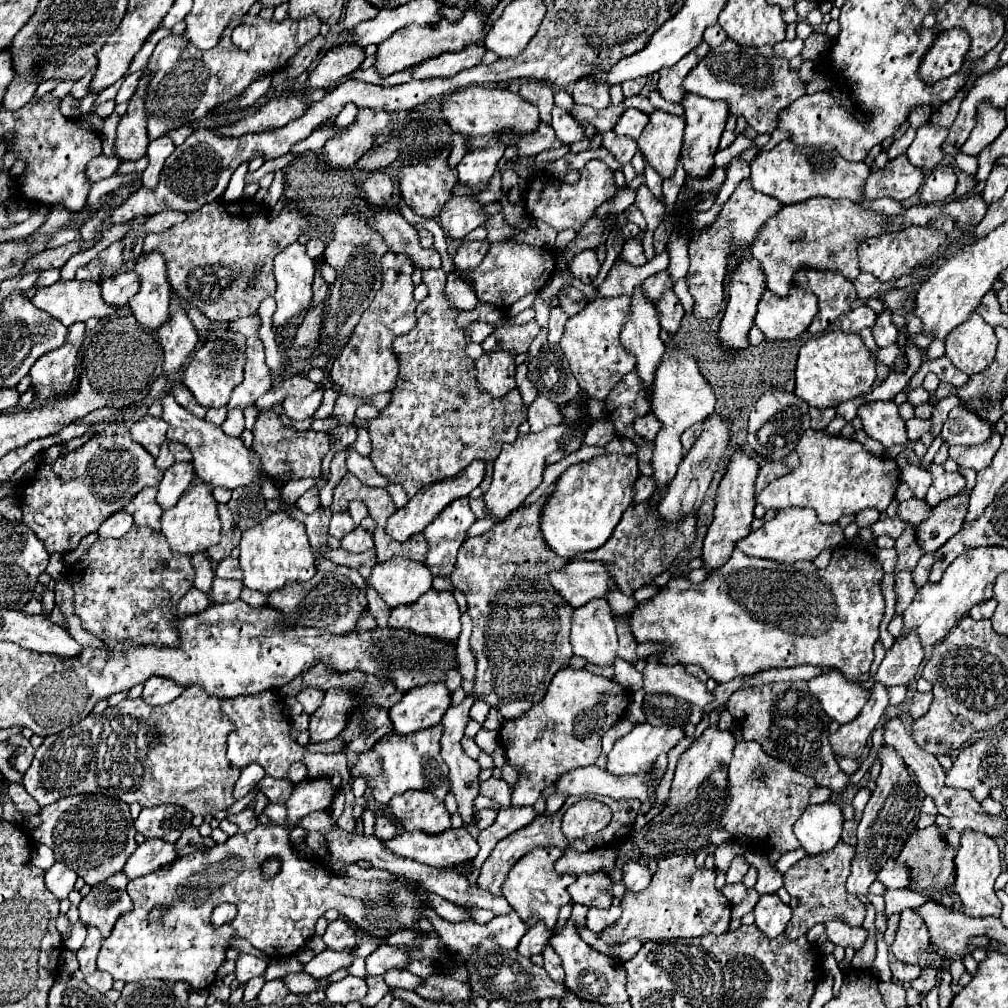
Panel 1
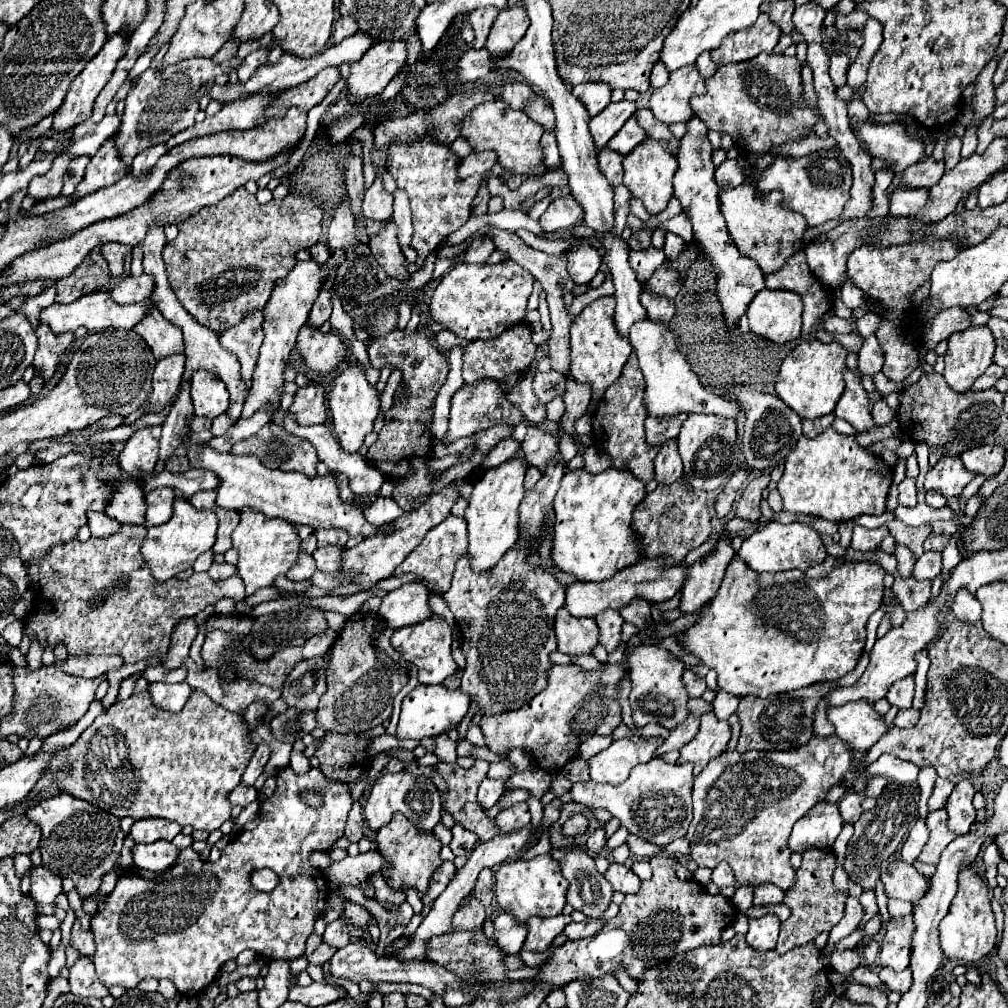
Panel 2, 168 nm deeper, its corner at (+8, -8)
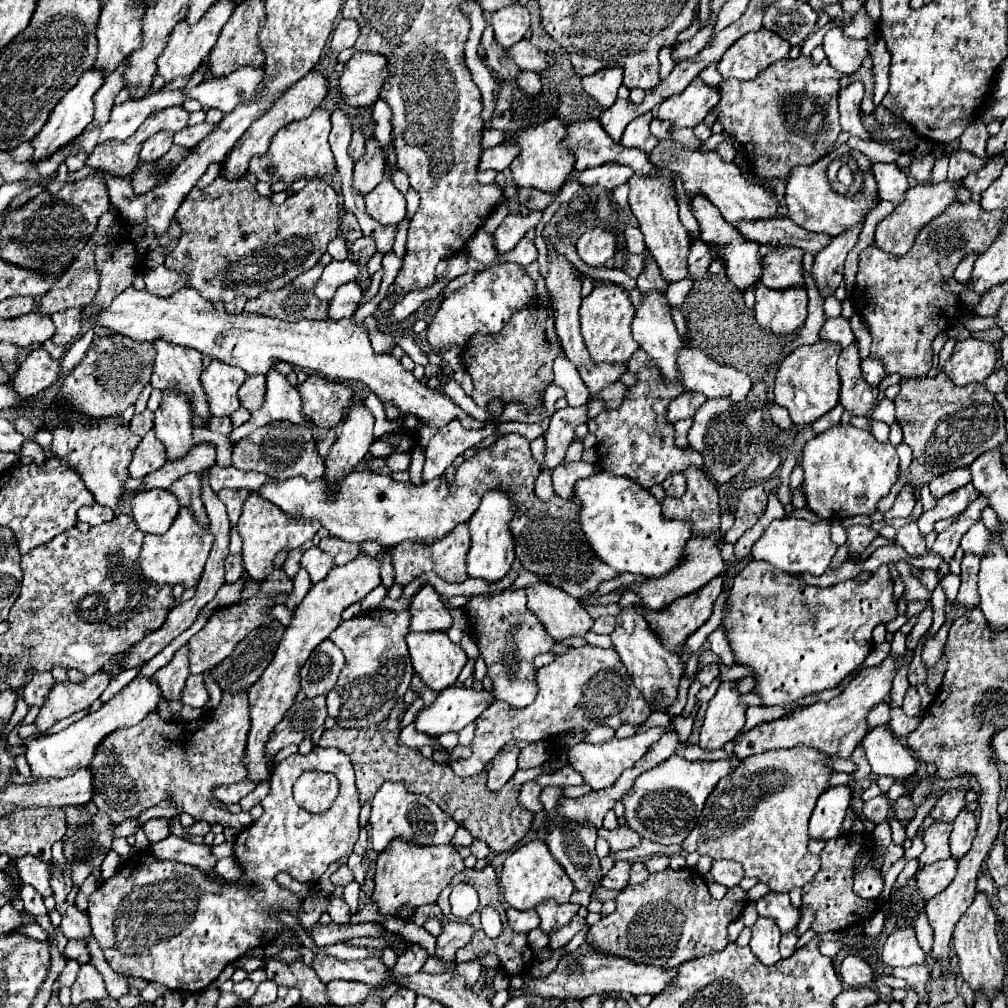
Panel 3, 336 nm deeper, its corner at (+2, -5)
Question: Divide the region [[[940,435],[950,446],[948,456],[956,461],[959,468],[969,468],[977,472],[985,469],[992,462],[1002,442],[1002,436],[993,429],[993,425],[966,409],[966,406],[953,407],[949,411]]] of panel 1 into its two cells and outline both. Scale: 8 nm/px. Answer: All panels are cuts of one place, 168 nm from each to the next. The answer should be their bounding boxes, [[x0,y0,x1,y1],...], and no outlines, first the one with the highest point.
[[940,406,993,446],[948,430,1002,472]]

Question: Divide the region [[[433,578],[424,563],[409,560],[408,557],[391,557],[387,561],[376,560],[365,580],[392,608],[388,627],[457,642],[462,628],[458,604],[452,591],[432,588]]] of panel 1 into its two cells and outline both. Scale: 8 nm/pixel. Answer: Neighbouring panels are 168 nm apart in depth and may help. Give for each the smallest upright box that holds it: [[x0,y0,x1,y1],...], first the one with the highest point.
[[365,557,433,608],[388,588,462,642]]

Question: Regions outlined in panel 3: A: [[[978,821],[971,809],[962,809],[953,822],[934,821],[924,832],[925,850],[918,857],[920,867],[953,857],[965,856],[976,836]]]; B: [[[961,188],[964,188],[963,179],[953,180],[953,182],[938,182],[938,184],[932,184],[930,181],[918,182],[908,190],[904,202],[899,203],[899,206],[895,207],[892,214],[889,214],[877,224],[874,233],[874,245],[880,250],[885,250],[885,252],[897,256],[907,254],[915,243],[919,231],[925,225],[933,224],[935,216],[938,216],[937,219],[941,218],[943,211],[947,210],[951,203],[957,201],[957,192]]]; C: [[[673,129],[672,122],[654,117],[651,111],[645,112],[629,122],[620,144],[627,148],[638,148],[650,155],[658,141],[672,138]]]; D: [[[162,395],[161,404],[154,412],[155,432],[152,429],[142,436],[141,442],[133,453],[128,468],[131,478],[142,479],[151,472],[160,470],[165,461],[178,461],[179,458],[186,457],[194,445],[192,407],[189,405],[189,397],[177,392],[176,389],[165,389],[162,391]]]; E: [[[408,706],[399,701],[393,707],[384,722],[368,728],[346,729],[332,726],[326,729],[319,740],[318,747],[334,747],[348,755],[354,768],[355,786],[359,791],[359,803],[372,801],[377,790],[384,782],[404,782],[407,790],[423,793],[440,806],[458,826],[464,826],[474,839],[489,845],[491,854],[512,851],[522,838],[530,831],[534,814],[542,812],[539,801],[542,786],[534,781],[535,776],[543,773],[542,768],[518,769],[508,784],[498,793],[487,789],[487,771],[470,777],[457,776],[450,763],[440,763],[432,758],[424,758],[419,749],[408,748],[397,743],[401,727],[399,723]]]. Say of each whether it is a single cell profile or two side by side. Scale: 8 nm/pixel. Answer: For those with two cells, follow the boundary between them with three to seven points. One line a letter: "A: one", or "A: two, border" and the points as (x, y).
A: two, border (952, 823), (949, 835), (949, 851), (952, 856)
B: one
C: two, border (654, 117), (649, 122), (649, 130), (658, 140)
D: two, border (155, 432), (155, 436), (162, 443), (166, 451), (168, 460)
E: two, border (533, 781), (525, 781), (518, 788), (517, 794), (517, 802), (533, 814)

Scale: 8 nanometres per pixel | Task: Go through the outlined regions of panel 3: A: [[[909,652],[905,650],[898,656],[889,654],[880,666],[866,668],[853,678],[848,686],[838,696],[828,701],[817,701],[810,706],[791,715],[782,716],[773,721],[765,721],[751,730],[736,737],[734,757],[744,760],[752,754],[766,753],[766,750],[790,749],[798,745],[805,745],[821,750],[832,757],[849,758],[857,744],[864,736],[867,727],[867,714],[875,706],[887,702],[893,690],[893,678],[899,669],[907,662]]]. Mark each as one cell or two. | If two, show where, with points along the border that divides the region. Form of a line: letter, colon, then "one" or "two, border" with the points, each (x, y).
A: one

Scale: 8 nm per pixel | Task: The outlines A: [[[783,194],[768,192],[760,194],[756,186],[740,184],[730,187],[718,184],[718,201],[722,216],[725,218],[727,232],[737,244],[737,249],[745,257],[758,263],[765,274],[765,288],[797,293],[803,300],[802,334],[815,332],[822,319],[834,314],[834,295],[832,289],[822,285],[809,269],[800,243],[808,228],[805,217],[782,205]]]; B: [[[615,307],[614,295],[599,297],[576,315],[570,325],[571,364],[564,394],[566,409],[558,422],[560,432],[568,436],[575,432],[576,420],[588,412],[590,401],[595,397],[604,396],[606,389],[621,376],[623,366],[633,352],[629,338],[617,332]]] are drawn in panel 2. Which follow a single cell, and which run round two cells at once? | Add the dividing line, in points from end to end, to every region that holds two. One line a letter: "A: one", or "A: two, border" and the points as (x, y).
A: two, border (803, 250), (797, 250), (780, 267), (765, 276)
B: two, border (568, 378), (588, 383), (592, 387), (592, 398)

